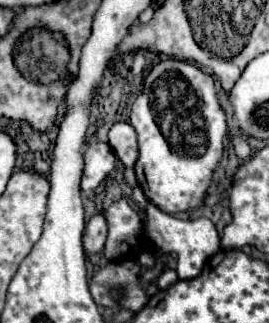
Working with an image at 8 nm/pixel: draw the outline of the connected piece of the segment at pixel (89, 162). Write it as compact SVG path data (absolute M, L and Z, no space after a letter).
M95 141L87 145L83 151L83 177L81 177L81 191L93 193L99 183L115 169L115 153L109 143Z

